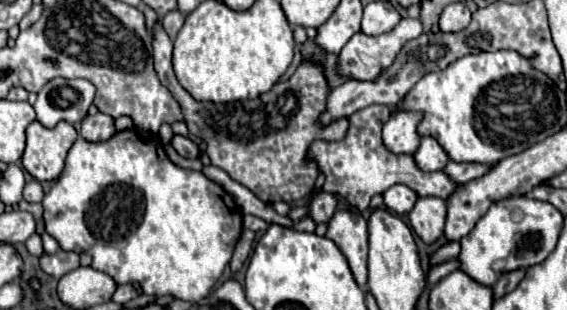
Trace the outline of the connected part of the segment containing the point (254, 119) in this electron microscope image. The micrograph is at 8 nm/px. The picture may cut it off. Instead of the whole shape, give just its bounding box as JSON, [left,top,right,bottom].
[153,19,347,201]

